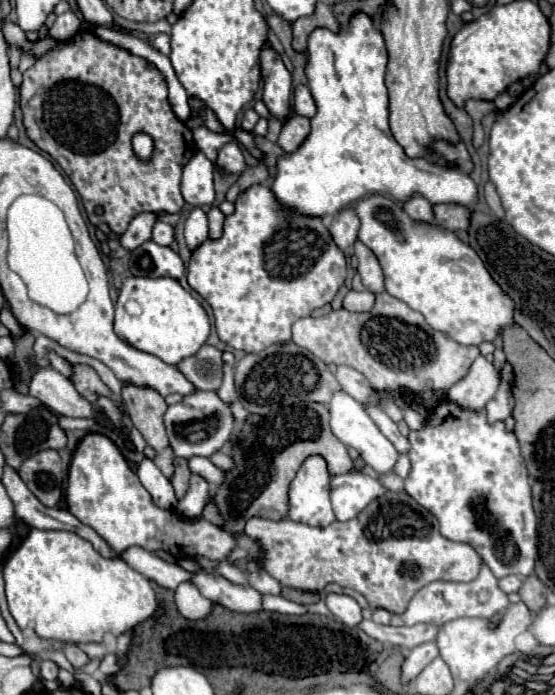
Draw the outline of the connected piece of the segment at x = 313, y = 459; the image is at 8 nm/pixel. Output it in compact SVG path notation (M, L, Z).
M309 456L289 486L287 518L307 526L329 526L335 520L331 500L331 474L323 456Z

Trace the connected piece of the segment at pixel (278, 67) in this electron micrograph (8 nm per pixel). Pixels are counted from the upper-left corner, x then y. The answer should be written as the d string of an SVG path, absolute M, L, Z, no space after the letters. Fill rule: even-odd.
M267 44L261 52L261 70L263 70L263 102L269 108L271 116L279 120L287 120L291 110L291 74L283 66L279 54Z

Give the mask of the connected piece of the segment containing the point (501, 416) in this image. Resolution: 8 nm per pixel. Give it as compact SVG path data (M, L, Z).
M501 382L495 398L489 400L489 404L485 406L485 410L487 410L487 420L491 424L495 424L499 420L505 420L507 416L511 416L513 396L511 396L511 386L507 382Z

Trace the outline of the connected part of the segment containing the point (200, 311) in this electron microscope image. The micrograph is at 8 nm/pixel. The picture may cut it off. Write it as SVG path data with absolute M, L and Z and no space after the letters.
M127 278L115 304L115 332L133 348L177 366L183 358L199 352L207 342L211 324L205 308L177 280L169 278Z

